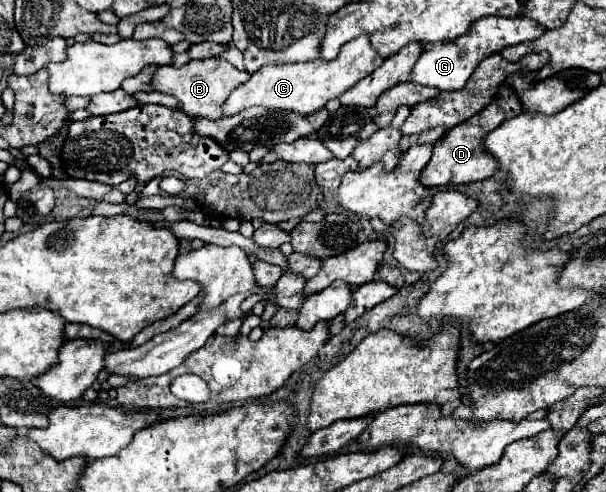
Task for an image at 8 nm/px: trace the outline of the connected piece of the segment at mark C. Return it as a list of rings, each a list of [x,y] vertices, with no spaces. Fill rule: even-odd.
[[[360,35],[360,37],[352,39],[352,41],[348,41],[340,49],[338,57],[332,59],[332,61],[314,59],[314,61],[306,61],[306,63],[268,63],[268,65],[262,65],[256,73],[252,73],[252,77],[244,85],[238,85],[230,93],[230,97],[224,103],[224,115],[236,115],[242,109],[248,109],[248,107],[254,107],[254,105],[262,105],[262,107],[268,107],[268,109],[300,111],[302,115],[308,115],[312,111],[322,109],[330,99],[340,97],[344,91],[348,91],[350,87],[354,87],[360,79],[364,79],[366,75],[370,75],[382,63],[384,63],[384,59],[380,59],[380,53],[376,49],[372,49],[372,43],[370,43],[370,37],[368,35]]]

